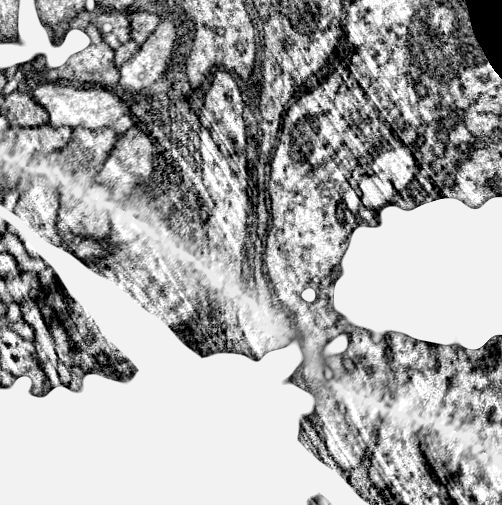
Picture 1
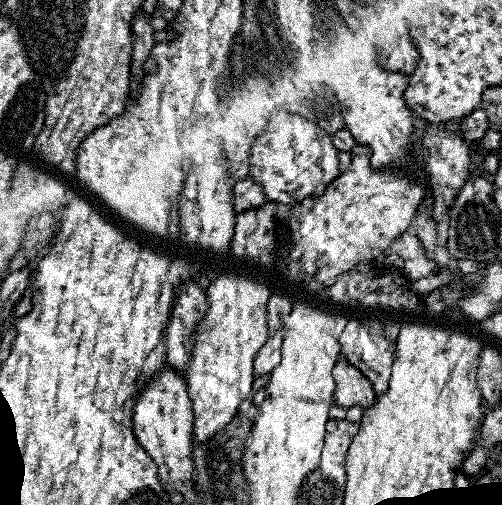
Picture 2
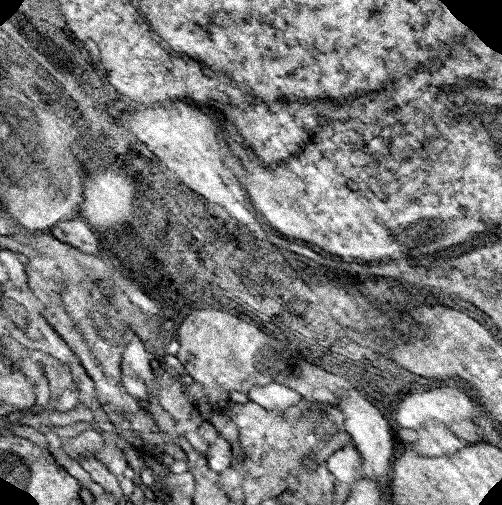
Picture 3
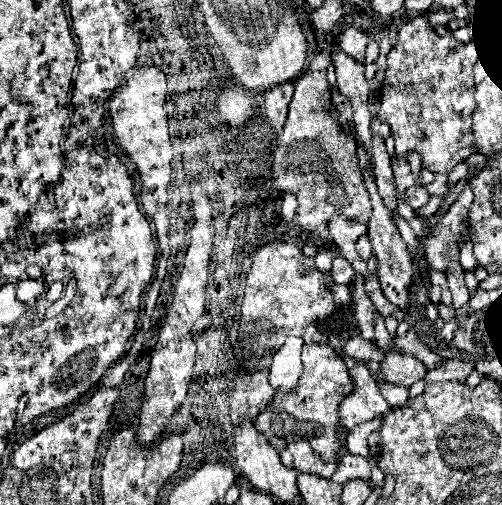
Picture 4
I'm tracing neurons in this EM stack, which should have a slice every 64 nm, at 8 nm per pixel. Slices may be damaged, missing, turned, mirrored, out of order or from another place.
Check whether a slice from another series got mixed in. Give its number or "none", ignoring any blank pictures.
2

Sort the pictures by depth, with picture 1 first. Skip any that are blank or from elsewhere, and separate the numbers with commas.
1, 4, 3

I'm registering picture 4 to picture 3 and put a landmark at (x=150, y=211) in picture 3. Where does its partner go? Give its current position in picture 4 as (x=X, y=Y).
(x=215, y=149)

